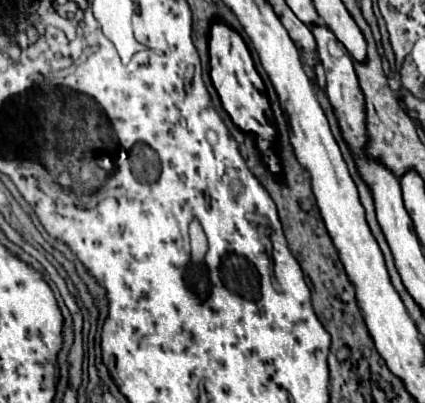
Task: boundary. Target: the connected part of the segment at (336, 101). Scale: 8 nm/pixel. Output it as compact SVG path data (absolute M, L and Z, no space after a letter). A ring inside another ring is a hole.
M320 23L312 25L312 33L316 37L318 57L326 69L326 95L332 107L336 107L336 115L340 115L342 135L348 147L352 147L352 151L360 151L360 143L364 143L364 139L360 139L360 135L364 135L364 107L360 107L360 87L356 83L356 71L352 65L352 57L326 25L320 25Z

